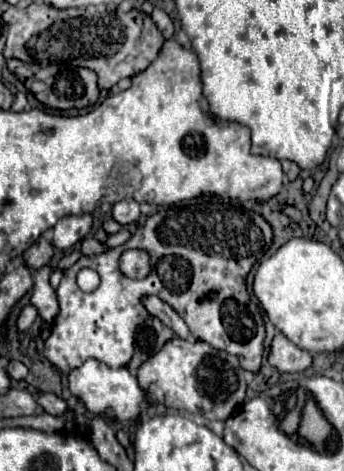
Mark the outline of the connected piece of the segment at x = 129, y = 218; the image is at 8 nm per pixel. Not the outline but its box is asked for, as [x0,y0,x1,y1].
[112,200,140,226]

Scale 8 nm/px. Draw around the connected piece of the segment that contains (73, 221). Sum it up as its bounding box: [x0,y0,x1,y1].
[54,214,92,250]

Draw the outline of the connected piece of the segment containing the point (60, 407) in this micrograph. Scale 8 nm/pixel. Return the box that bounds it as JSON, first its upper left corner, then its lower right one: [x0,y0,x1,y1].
[38,392,68,416]

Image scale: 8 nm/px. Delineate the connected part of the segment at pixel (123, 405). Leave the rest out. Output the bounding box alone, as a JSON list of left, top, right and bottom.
[68,360,146,420]

